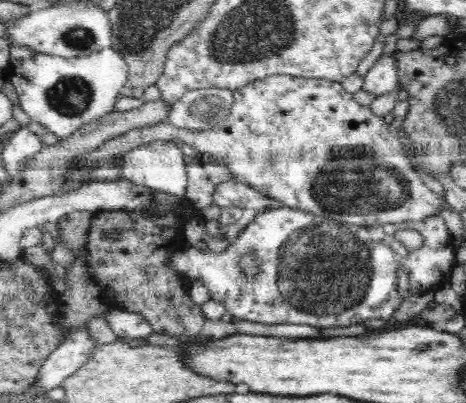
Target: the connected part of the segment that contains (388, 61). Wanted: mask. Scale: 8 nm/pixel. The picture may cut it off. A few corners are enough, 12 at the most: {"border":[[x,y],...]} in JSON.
{"border":[[381,56],[366,72],[362,90],[387,95],[397,87],[396,61]]}

